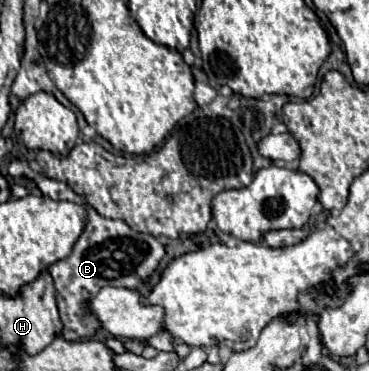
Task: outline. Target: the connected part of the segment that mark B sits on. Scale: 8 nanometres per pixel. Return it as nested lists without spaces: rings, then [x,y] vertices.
[[[86,207],[86,229],[74,243],[72,255],[48,269],[54,281],[56,303],[64,325],[58,337],[66,341],[82,341],[94,337],[102,329],[100,321],[90,311],[90,301],[98,295],[98,291],[106,285],[140,289],[158,269],[164,255],[166,247],[154,235],[132,231],[124,221],[106,219],[92,207]]]

